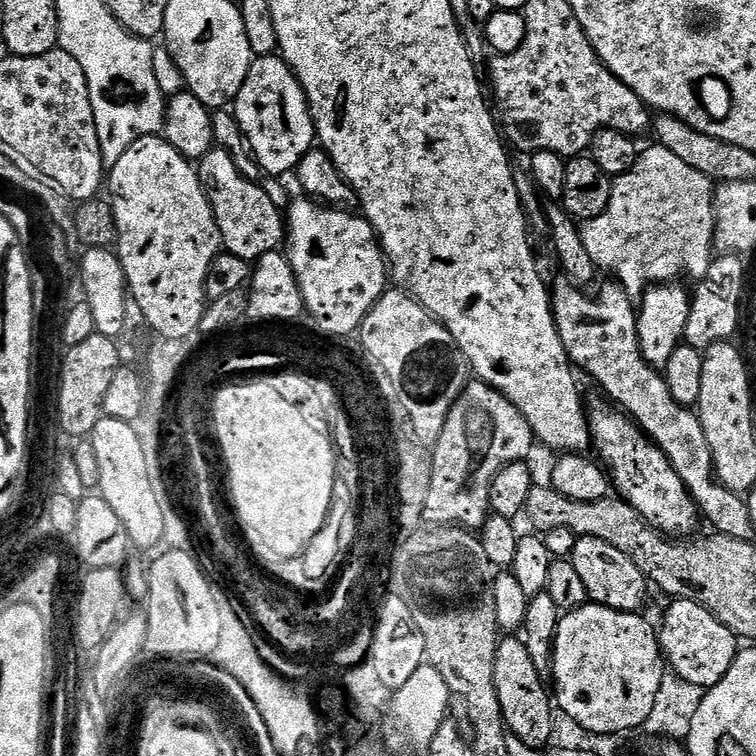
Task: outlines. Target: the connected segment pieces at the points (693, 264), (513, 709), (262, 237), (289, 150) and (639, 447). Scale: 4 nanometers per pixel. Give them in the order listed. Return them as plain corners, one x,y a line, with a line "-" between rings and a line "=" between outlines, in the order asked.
659,146
648,148
637,155
634,166
626,174
615,177
612,182
612,193
610,194
610,202
606,206
606,210
602,210
602,214
598,214
598,218
583,221
579,225
579,232
582,244
586,251
590,254
590,258
596,264
597,269
601,273
609,272
609,277
614,278
615,283
619,284
629,296
639,298
648,291
649,288
657,284
666,284
680,278
680,275
689,276
695,282
704,280
708,267
711,266
714,259
714,241
716,238
716,202
714,199
714,184
708,179
706,174
698,174
698,170
694,170
694,166
686,166
686,162
682,162
682,158
671,153
670,150
=
508,634
505,635
508,636
499,641
496,646
496,661
494,662
494,690
497,691
498,694
498,702
502,706
502,714
504,715
504,722
505,725
511,733
511,735
516,736
518,739
523,740
525,744
531,744
533,746
544,746
544,743
547,742
548,739
552,736
552,712
554,713
554,704
553,701
550,699
550,692
548,689
548,692
546,689
544,689
544,680
545,677
536,669
534,666
534,658
531,657
530,650
527,649
527,646
525,644
525,641
523,639
518,638
518,640
515,640
515,635
=
214,146
209,152
198,161
198,175
200,184
208,196
210,206
214,210
216,225
220,231
220,242
223,251
229,256
237,256
249,262
255,262
262,258
262,254
275,252
281,247
282,237
285,235
286,228
282,223
282,212
276,209
276,204
255,184
252,180
247,180
240,173
240,168
236,165
236,160
220,146
=
279,55
257,56
252,61
250,70
246,74
246,82
242,82
242,90
236,96
234,109
236,108
236,120
260,163
264,172
272,176
280,176
283,172
291,173
300,164
301,158
311,152
317,143
316,127
312,121
312,111
308,108
308,99
304,88
300,85
295,74
289,68
286,61
=
603,399
589,403
586,408
591,443
600,451
599,459
606,469
611,483
624,500
638,514
669,538
688,538
693,535
698,520
698,505
688,488
678,478
678,470
666,458
648,433
619,407

